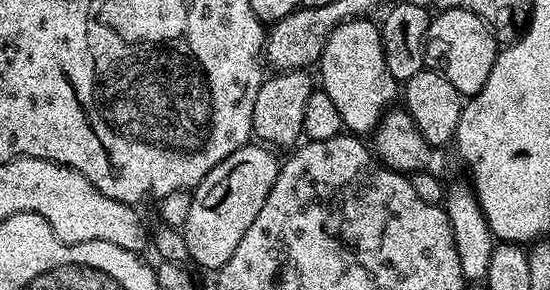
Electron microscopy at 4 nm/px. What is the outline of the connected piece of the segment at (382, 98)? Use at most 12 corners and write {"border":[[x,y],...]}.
{"border":[[347,18],[318,86],[344,130],[371,135],[398,98],[379,25]]}

